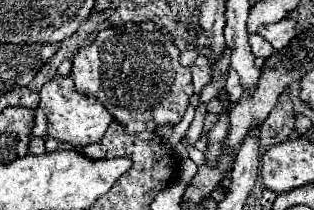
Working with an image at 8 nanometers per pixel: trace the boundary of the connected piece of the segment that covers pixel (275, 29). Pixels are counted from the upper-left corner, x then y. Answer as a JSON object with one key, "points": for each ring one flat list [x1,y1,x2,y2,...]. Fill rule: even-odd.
{"points":[[284,17,284,19,278,21,278,23,264,25,262,29,258,29,258,35,262,35,266,41,270,41,274,49,282,49,282,47,288,45,290,39,296,35,294,27,296,27,296,21,290,19,290,17]]}

